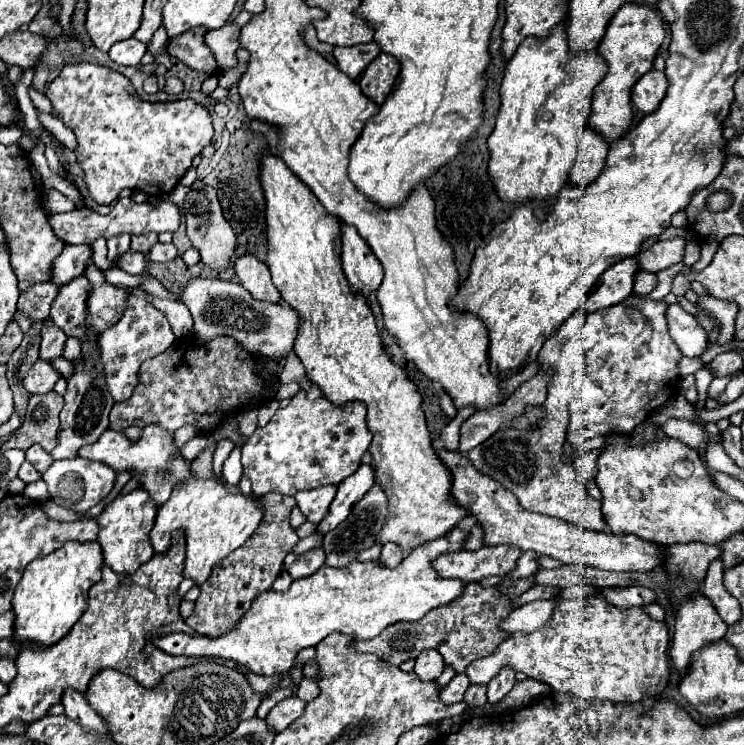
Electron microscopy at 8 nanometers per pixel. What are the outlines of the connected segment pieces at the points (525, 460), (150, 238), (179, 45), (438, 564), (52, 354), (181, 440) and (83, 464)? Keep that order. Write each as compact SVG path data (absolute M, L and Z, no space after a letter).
M579 306L561 326L555 334L549 336L549 340L543 344L539 352L539 370L553 370L553 376L549 378L549 394L547 400L543 402L543 422L529 428L501 428L497 430L491 438L481 442L473 452L469 452L469 460L479 472L485 472L489 478L501 482L505 488L509 488L519 504L537 514L561 518L565 522L577 524L579 528L593 530L593 532L607 532L607 524L601 514L601 502L593 500L585 486L577 482L575 468L569 460L563 460L563 444L567 440L567 404L573 398L573 386L571 386L571 376L573 368L569 358L563 358L563 348L565 344L575 338L583 324L587 320L587 310Z
M155 232L141 234L141 236L133 236L133 240L131 240L131 250L145 254L145 252L149 252L149 248L153 246L153 242L157 242L157 234L155 234Z
M201 26L191 28L189 32L183 32L183 34L175 36L167 50L169 50L171 56L175 56L185 66L189 66L197 72L221 74L211 48L205 44L205 34L207 34L207 30L201 28Z
M511 544L481 546L479 550L445 552L433 560L433 568L445 578L459 578L463 582L479 582L487 576L505 576L515 570L521 548Z
M45 320L41 326L41 348L39 348L39 358L41 360L53 360L59 354L63 354L65 346L65 332L53 324L53 320Z
M183 426L183 428L179 428L177 432L175 432L175 446L183 446L185 442L189 442L193 436L197 434L197 430L193 428L193 426Z
M69 458L69 460L55 460L49 472L45 472L43 480L49 486L51 502L71 508L75 512L87 512L91 506L99 504L113 490L115 472L113 468L101 462L93 462L87 458Z

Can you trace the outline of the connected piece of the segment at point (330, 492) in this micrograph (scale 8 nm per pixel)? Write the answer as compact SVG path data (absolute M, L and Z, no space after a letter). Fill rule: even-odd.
M321 486L321 488L297 492L295 500L297 500L297 506L303 512L303 516L309 522L319 524L325 518L325 512L329 510L329 504L333 502L335 492L337 492L337 486Z

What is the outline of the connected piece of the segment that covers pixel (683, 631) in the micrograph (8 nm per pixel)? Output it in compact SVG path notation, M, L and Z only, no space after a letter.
M701 592L691 594L687 602L683 602L675 612L675 632L671 644L671 660L673 666L685 676L691 654L703 644L715 642L727 632L727 624L717 614L715 606Z

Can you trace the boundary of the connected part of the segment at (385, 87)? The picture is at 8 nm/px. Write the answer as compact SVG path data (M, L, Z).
M379 54L361 72L361 78L359 78L361 92L365 92L365 96L369 100L373 100L377 106L381 106L385 102L385 98L389 96L397 74L399 74L399 62L389 54Z

